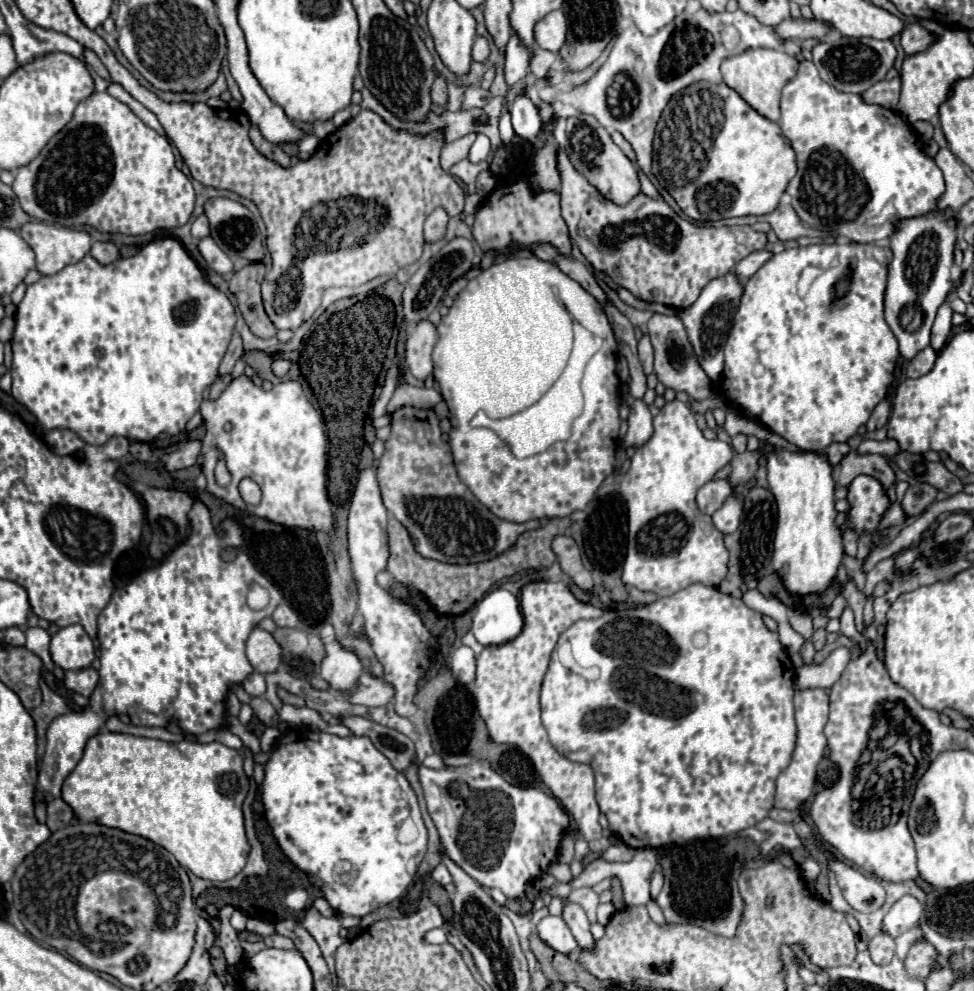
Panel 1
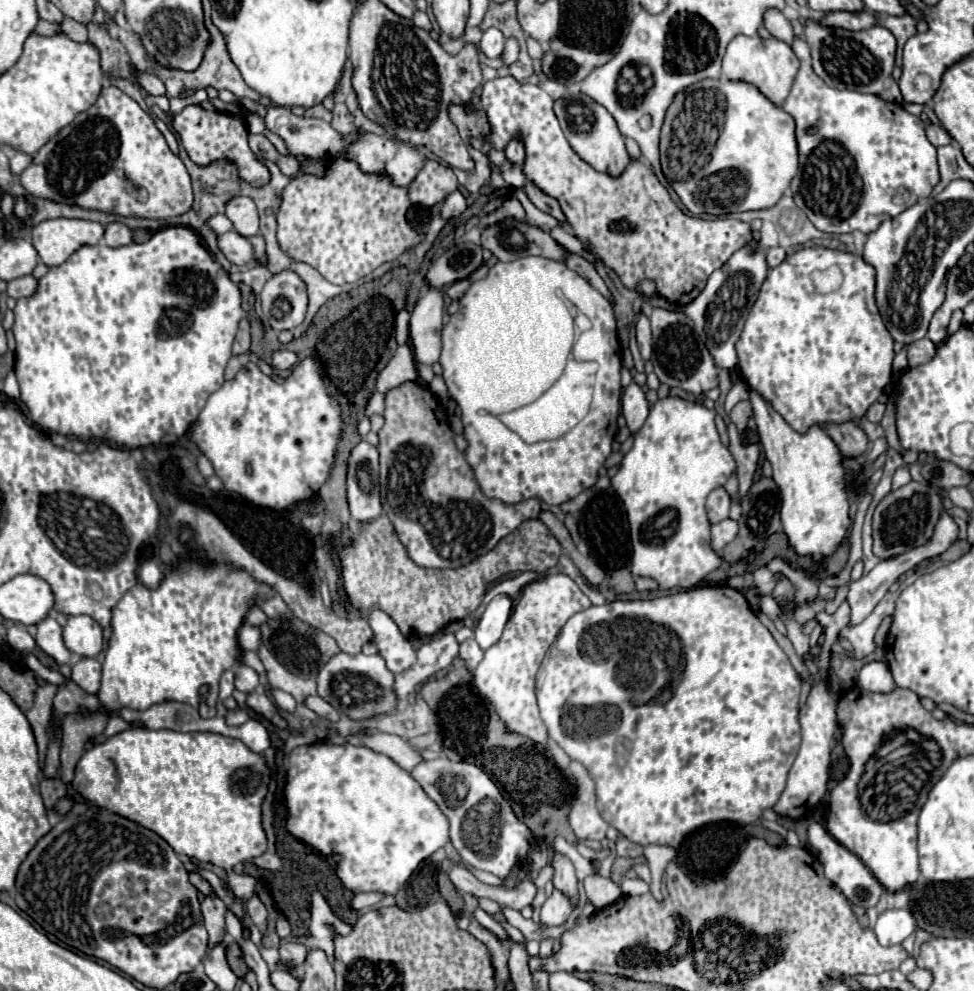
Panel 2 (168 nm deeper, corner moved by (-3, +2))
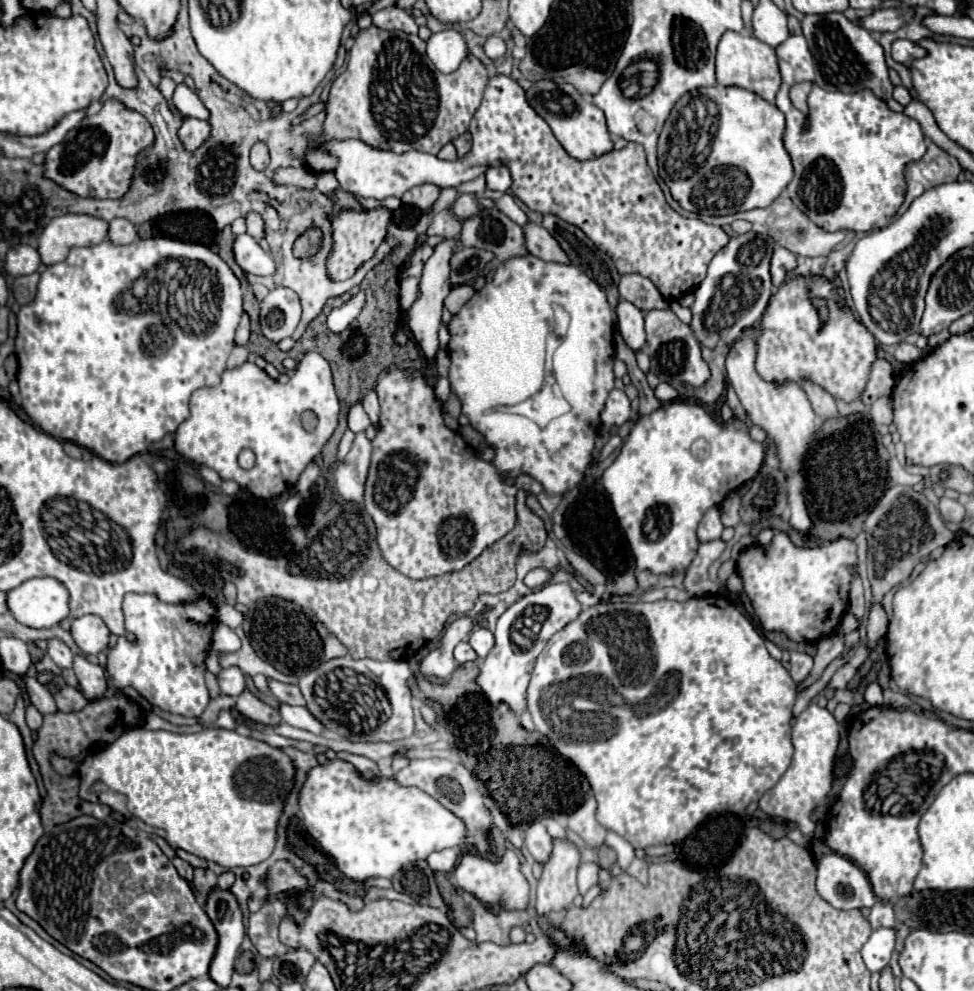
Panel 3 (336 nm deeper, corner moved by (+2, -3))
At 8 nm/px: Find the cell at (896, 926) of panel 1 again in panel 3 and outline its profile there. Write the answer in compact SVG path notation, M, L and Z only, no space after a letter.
M876 929L862 947L862 959L872 973L880 973L890 963L894 951L894 929Z

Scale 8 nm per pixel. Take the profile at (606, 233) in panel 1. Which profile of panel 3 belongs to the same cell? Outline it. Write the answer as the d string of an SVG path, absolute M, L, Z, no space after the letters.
M494 75L488 81L484 99L472 117L470 133L472 133L472 151L452 163L442 163L442 159L438 159L436 155L428 155L420 151L408 151L402 155L396 155L392 151L378 151L374 147L366 147L366 143L356 139L330 141L326 143L326 149L338 157L338 167L334 175L342 185L340 189L364 199L402 197L408 189L424 183L436 185L438 189L458 187L460 183L482 175L488 167L506 165L512 175L512 193L520 201L524 201L530 209L542 215L550 213L564 219L570 225L580 227L598 249L606 251L606 255L614 261L620 275L638 273L642 277L648 277L668 303L678 301L682 295L694 291L698 283L702 283L702 279L706 277L706 269L712 257L728 243L728 235L720 227L708 225L700 219L682 217L666 203L664 193L646 163L646 153L640 143L628 143L620 151L608 151L588 161L578 161L570 157L566 149L558 143L554 133L550 131L548 123L526 103L524 89L506 75Z

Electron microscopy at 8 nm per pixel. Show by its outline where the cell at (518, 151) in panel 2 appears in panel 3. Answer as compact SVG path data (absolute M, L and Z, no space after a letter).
M498 165L498 167L490 167L486 171L486 185L488 189L494 189L494 191L508 191L510 185L512 185L512 179L510 179L510 171L504 167L504 165Z

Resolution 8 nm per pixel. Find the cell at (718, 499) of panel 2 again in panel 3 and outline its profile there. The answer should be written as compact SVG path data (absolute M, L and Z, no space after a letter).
M712 507L710 511L706 511L704 519L700 521L700 527L698 527L698 541L700 543L706 543L706 541L714 541L714 539L720 539L722 535L722 521L720 521L720 511L716 507Z

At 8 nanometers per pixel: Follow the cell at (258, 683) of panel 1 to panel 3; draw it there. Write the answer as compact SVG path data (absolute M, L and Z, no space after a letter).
M226 667L216 675L220 693L230 695L230 697L238 697L244 689L246 689L246 677L238 667Z

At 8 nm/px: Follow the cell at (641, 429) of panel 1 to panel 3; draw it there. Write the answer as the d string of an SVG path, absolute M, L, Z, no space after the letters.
M612 389L606 403L604 403L604 409L600 413L600 421L602 425L606 427L620 427L624 421L630 419L630 401L626 397L626 393L622 389Z

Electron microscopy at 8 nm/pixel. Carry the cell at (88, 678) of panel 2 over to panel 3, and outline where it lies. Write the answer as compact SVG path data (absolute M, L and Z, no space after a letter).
M76 655L74 657L74 673L84 689L86 699L100 699L108 687L106 677L104 677L104 669L100 665L94 665L90 661L86 661L84 657Z

